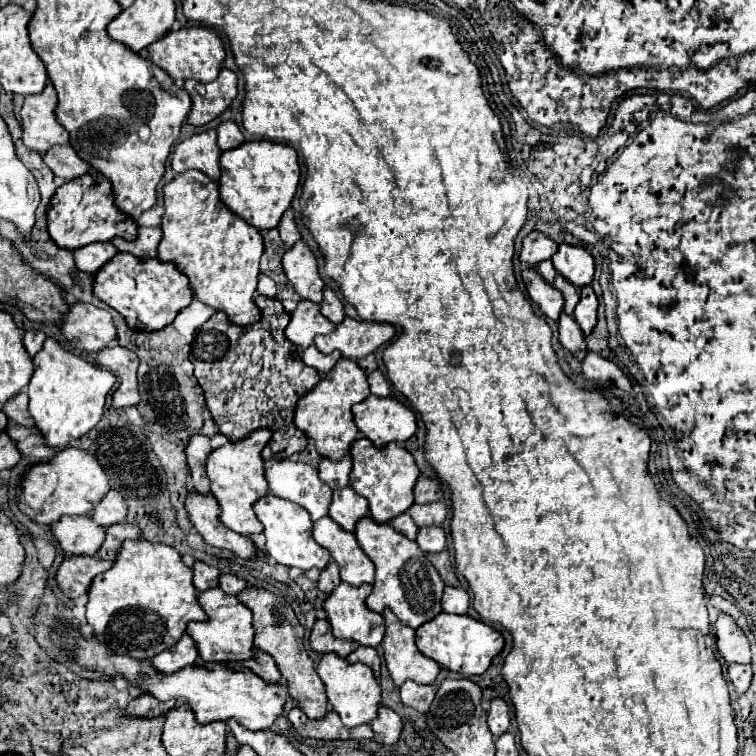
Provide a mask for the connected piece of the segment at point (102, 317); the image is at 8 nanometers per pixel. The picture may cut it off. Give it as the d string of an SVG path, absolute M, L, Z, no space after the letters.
M71 305L69 313L59 323L59 327L71 343L69 347L89 353L99 353L117 339L117 329L113 325L111 313L95 305Z

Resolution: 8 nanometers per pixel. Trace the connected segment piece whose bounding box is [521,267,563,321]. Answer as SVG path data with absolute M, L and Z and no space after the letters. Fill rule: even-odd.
M527 267L523 269L523 279L525 279L525 287L529 297L539 305L539 309L553 321L559 319L561 311L563 311L563 295L551 285L547 283L535 267Z

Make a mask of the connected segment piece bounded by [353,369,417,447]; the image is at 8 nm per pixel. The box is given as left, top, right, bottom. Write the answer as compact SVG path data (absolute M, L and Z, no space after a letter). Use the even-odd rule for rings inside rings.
M377 369L371 375L367 375L369 385L371 385L371 393L365 401L361 401L359 405L353 407L353 415L355 415L355 423L359 427L359 431L373 441L375 447L385 447L387 443L405 443L409 437L415 435L417 431L417 419L415 413L405 407L401 401L389 397L391 395L391 387L385 379L385 375Z

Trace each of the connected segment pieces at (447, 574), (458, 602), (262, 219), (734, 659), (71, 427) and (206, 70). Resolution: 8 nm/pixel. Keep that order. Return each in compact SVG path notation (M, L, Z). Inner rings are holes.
M441 551L441 553L429 553L427 559L435 565L435 569L439 571L441 579L447 583L447 585L459 585L459 579L455 575L455 565L449 557L449 551Z
M445 587L441 605L445 613L437 615L431 623L425 623L421 629L417 629L417 649L449 671L457 671L463 675L483 675L489 669L493 657L501 653L505 645L503 635L487 623L465 615L469 609L469 593L461 587Z
M225 121L217 127L217 145L221 151L221 179L219 193L223 203L241 219L245 219L255 229L275 229L291 205L297 185L301 179L301 169L297 163L297 151L283 143L269 141L245 141L241 129L233 121ZM241 145L241 147L239 147ZM233 149L233 151L229 151Z
M721 613L713 629L717 651L727 663L751 663L749 641L729 615Z
M31 329L23 337L23 345L31 357L39 351L33 357L33 377L27 385L29 413L33 415L37 429L43 433L49 447L65 449L71 439L79 439L85 435L85 431L91 431L99 423L107 393L115 385L115 375L69 353L59 345L57 339L45 339L47 335L39 329Z
M183 27L179 31L169 31L165 37L157 39L147 47L151 61L165 69L173 79L195 79L201 83L211 83L217 79L221 65L225 61L225 45L221 37L209 27Z

